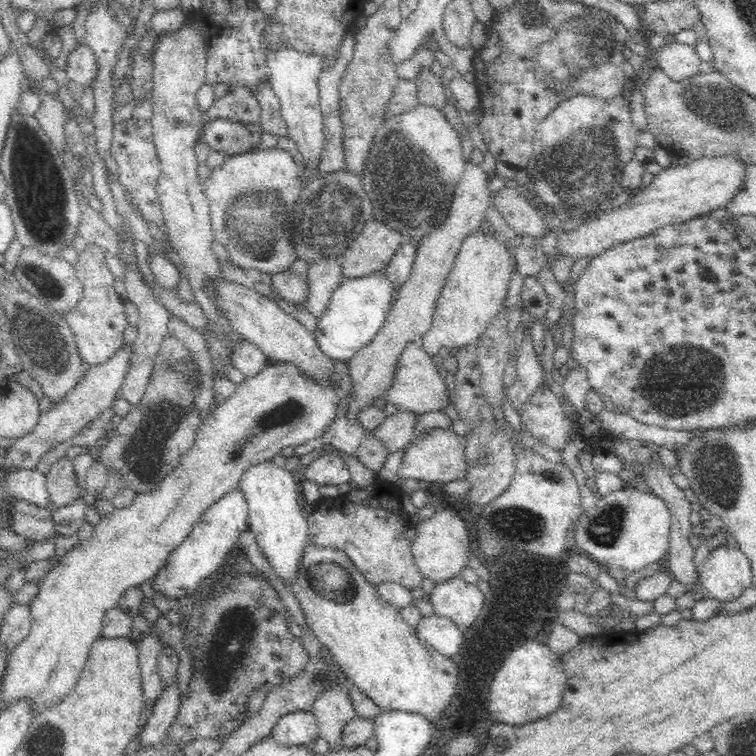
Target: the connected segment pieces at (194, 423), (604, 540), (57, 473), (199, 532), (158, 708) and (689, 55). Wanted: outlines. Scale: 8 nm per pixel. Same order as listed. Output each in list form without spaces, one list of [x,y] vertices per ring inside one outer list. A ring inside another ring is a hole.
[[[168,334],[164,338],[155,359],[151,380],[147,385],[142,401],[138,406],[131,407],[130,412],[122,417],[117,429],[111,436],[111,441],[100,450],[97,461],[102,463],[109,471],[112,470],[122,474],[127,482],[126,486],[137,492],[137,494],[144,494],[144,492],[154,490],[154,486],[158,486],[158,482],[162,482],[162,478],[174,473],[179,466],[181,457],[188,453],[194,442],[196,431],[204,415],[198,412],[196,405],[194,405],[196,393],[201,388],[200,377],[198,375],[194,377],[193,375],[198,370],[198,361],[194,357],[190,357],[190,351],[186,349],[186,346],[176,337]],[[180,364],[193,368],[192,374],[178,374],[175,372]]]
[[[620,488],[600,497],[596,504],[577,518],[575,549],[605,565],[620,584],[633,572],[652,564],[664,564],[669,551],[671,516],[666,503],[653,492]]]
[[[63,457],[51,466],[50,472],[45,475],[48,492],[48,510],[68,506],[79,498],[74,466],[68,457]]]
[[[240,488],[225,494],[203,511],[190,534],[168,554],[166,562],[158,568],[156,576],[152,578],[153,592],[166,595],[174,603],[186,595],[193,595],[201,582],[223,564],[225,556],[238,544],[240,534],[249,528],[248,514],[248,505]]]
[[[177,678],[170,680],[168,686],[163,688],[162,694],[152,707],[152,716],[148,718],[141,732],[141,746],[156,746],[168,732],[171,724],[176,720],[178,708],[181,703],[180,687]]]
[[[673,41],[659,48],[654,57],[651,64],[657,64],[674,82],[680,82],[699,72],[701,61],[694,46]]]

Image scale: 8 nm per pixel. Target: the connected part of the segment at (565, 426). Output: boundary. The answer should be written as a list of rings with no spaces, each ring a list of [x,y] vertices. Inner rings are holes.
[[[542,384],[530,401],[518,409],[518,414],[536,442],[560,452],[569,442],[569,419],[561,402],[548,386]]]

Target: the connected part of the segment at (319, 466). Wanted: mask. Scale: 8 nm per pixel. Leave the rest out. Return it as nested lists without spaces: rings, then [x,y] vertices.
[[[331,453],[318,456],[311,464],[303,468],[298,476],[314,482],[318,486],[338,486],[338,484],[350,484],[351,482],[350,470],[344,460]]]

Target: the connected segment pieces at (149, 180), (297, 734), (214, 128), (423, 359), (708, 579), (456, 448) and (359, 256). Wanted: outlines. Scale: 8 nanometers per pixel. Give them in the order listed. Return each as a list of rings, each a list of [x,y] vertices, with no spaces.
[[[132,117],[130,120],[126,118],[114,124],[111,155],[118,165],[119,182],[140,210],[143,220],[147,220],[153,232],[163,229],[165,222],[156,190],[161,170],[153,141],[151,122]]]
[[[311,710],[296,711],[281,716],[269,734],[280,745],[307,746],[319,736],[319,726]]]
[[[228,118],[208,122],[201,135],[210,148],[228,155],[250,152],[260,148],[261,124],[241,124]]]
[[[410,343],[402,350],[402,356],[398,360],[394,382],[384,394],[384,399],[389,403],[396,404],[399,410],[424,414],[430,411],[440,411],[450,403],[450,394],[446,387],[444,372],[438,368],[432,358],[426,354],[421,346]]]
[[[720,545],[711,550],[698,570],[707,597],[730,603],[750,587],[752,571],[749,558],[738,548]]]
[[[433,429],[425,435],[422,434],[407,446],[402,465],[397,471],[398,478],[414,478],[426,483],[440,482],[442,484],[461,480],[468,468],[468,463],[464,459],[464,443],[463,437],[454,433],[452,429]]]
[[[366,222],[340,256],[344,278],[360,278],[382,270],[392,260],[402,241],[402,234],[390,230],[382,222]]]

